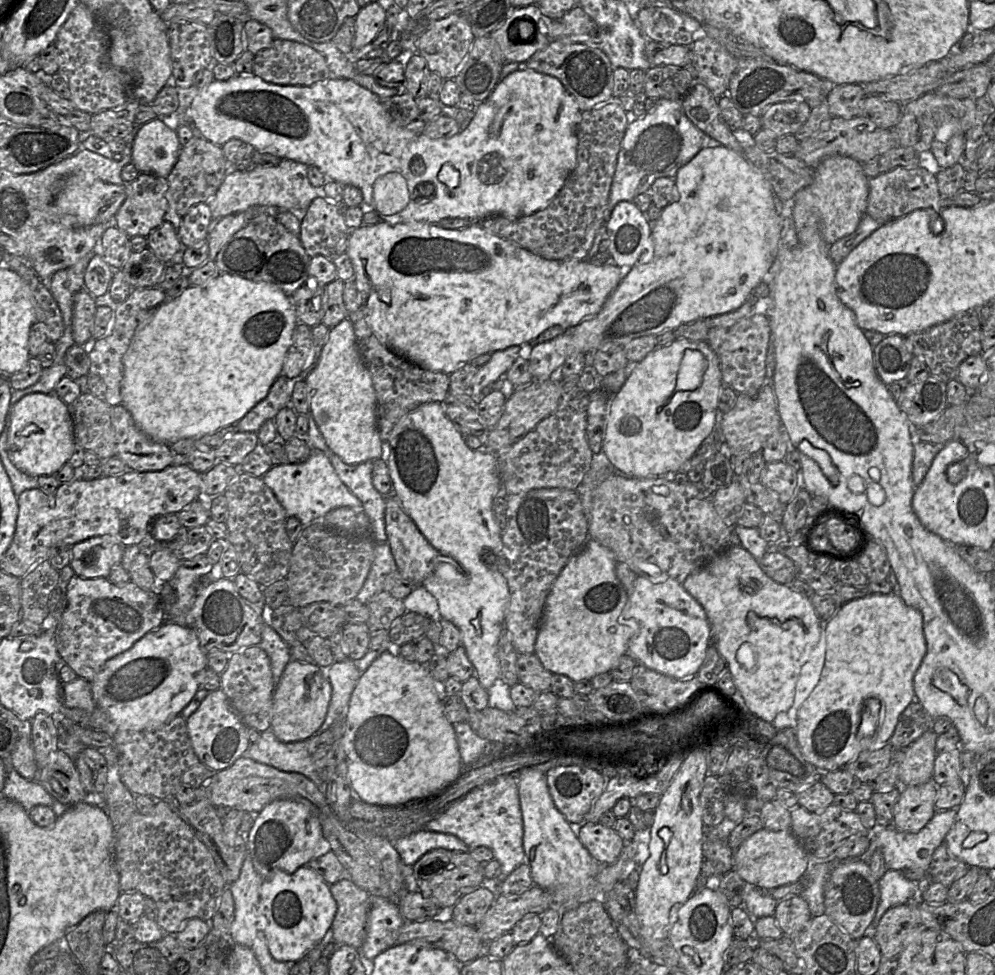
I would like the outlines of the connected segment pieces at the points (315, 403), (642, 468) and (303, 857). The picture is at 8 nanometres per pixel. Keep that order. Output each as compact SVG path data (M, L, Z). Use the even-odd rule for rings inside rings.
M349 318L330 328L319 361L304 381L308 387L309 412L332 452L349 465L381 458L383 441L377 422L376 393Z
M676 339L670 345L657 347L651 351L643 360L636 364L630 372L624 385L616 394L608 394L608 412L606 415L606 428L602 442L602 452L606 455L616 472L622 472L631 478L670 478L670 475L677 473L680 467L698 450L703 441L713 431L716 414L718 409L718 401L722 386L722 376L719 366L719 360L714 351L710 348L706 341L690 341L687 339ZM624 420L631 420L635 423L635 432L623 433L622 423Z
M278 799L267 804L258 813L247 843L247 855L251 858L256 872L264 879L279 871L294 873L330 850L315 807L291 799Z

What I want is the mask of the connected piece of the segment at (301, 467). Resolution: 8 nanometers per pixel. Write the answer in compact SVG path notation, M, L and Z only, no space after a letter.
M312 448L309 458L303 463L272 466L262 480L273 491L287 517L296 517L303 528L322 521L329 511L339 507L364 512L361 501L340 480L325 453L318 449Z

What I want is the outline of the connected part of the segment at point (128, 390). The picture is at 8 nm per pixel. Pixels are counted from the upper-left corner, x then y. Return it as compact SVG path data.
M217 273L201 285L190 285L178 297L167 298L158 307L151 319L134 335L123 357L124 373L121 383L121 404L127 408L143 433L156 442L169 445L183 438L212 434L225 427L235 426L247 412L266 397L274 381L281 375L284 358L291 345L296 325L297 316L291 303L291 297L272 284L254 282L227 273Z

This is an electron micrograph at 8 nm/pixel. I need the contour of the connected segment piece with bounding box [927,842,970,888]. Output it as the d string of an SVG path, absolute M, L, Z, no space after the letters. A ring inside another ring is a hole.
M943 842L932 855L927 876L932 882L939 882L950 888L955 881L968 872L969 868L966 863L951 854Z

